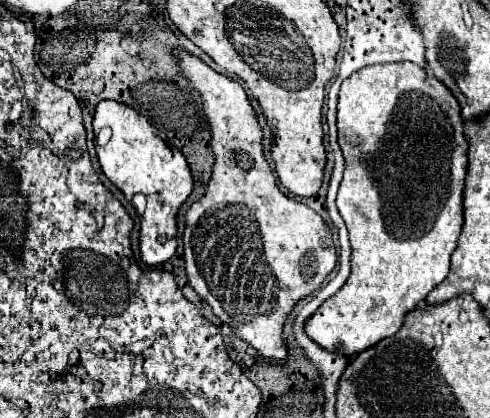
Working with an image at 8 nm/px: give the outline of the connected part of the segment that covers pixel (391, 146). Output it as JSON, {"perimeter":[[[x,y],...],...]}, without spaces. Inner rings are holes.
{"perimeter":[[[413,62],[373,64],[351,74],[339,92],[337,128],[345,156],[345,176],[337,208],[351,240],[351,276],[345,286],[321,304],[307,320],[307,334],[325,350],[355,356],[395,334],[405,314],[447,278],[449,258],[463,226],[463,188],[467,174],[467,138],[457,98],[431,72]]]}

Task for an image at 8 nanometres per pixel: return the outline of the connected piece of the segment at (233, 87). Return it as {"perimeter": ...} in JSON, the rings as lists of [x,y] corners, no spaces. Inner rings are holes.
{"perimeter":[[[175,48],[173,54],[179,56],[183,74],[189,78],[191,86],[193,86],[195,90],[199,90],[199,94],[201,94],[203,100],[205,100],[203,108],[205,108],[207,122],[209,122],[209,126],[211,126],[211,136],[213,136],[211,144],[213,144],[213,150],[215,150],[215,170],[213,170],[211,182],[209,182],[209,186],[207,186],[205,196],[203,196],[201,200],[197,200],[197,202],[189,208],[189,212],[187,212],[187,226],[185,226],[185,232],[183,232],[183,248],[185,248],[183,258],[185,258],[185,270],[187,270],[189,284],[191,284],[193,290],[201,296],[201,300],[205,300],[205,302],[213,308],[213,314],[215,314],[221,322],[229,324],[229,326],[235,330],[235,334],[237,334],[241,340],[245,340],[247,344],[251,344],[261,356],[265,356],[265,358],[275,358],[275,360],[285,360],[285,358],[289,356],[289,350],[287,350],[287,346],[285,346],[285,342],[283,342],[283,326],[285,326],[285,320],[287,320],[289,312],[293,310],[293,306],[295,306],[301,298],[313,294],[313,292],[323,284],[323,280],[331,274],[331,270],[333,270],[335,264],[337,264],[337,252],[335,252],[335,246],[333,246],[331,230],[327,228],[327,224],[323,222],[323,218],[321,218],[317,212],[313,212],[309,206],[305,206],[305,204],[301,204],[301,202],[295,202],[295,200],[287,198],[287,196],[279,190],[277,180],[275,180],[275,176],[273,176],[273,170],[271,170],[269,162],[267,162],[265,156],[263,156],[263,132],[261,132],[261,126],[259,126],[259,122],[257,122],[257,114],[255,114],[255,110],[253,110],[253,106],[251,106],[251,102],[249,102],[243,86],[241,86],[239,82],[223,76],[223,74],[217,74],[213,68],[209,68],[209,66],[207,66],[205,62],[201,62],[197,56],[191,56],[191,54],[187,54],[187,52],[179,50],[179,48]],[[233,286],[237,288],[237,296],[231,296],[231,288],[233,288]]]}

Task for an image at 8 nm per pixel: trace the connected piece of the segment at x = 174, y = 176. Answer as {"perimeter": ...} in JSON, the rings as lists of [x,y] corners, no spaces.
{"perimeter":[[[115,100],[99,102],[97,108],[95,108],[95,116],[93,116],[95,134],[103,126],[109,126],[113,130],[113,136],[111,136],[109,144],[107,146],[97,146],[97,156],[99,156],[103,174],[125,194],[127,200],[131,200],[135,192],[141,192],[141,194],[147,196],[147,208],[141,216],[141,234],[139,234],[141,260],[147,266],[163,264],[169,258],[173,258],[173,254],[177,252],[177,212],[179,212],[179,208],[183,206],[183,202],[189,198],[189,194],[193,190],[193,176],[191,176],[191,170],[187,166],[187,160],[173,144],[169,144],[169,140],[163,132],[159,132],[155,126],[151,126],[145,116],[141,116],[137,110],[133,110],[127,104],[121,104],[121,102],[115,102]]]}

